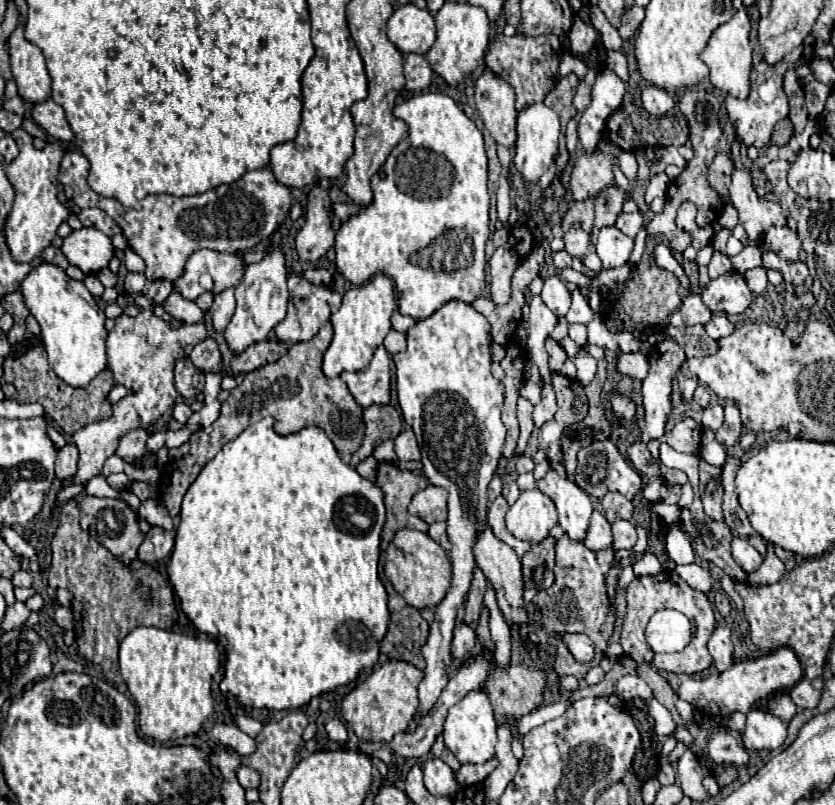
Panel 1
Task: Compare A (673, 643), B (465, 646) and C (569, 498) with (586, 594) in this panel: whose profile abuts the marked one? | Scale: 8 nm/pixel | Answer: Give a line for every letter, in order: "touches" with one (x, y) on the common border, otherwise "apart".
A: apart
B: apart
C: touches (573, 538)

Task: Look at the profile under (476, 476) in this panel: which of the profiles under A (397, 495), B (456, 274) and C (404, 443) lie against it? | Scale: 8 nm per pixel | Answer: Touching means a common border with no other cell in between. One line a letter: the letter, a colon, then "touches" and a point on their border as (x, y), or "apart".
A: touches (425, 477)
B: touches (444, 304)
C: touches (416, 440)

